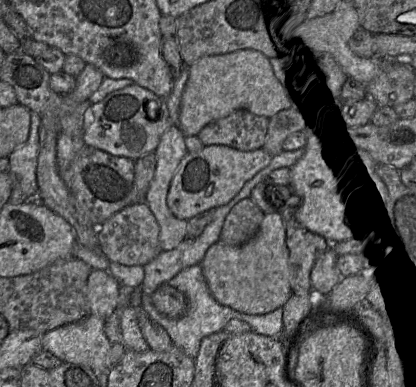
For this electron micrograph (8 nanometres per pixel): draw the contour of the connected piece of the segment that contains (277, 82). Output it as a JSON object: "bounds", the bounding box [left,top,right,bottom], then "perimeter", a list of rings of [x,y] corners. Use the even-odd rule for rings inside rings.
{"bounds":[178,48,294,136],"perimeter":[[[245,48],[201,57],[189,66],[189,77],[182,93],[178,127],[185,136],[197,136],[210,122],[244,108],[270,118],[294,101],[286,78],[281,77],[261,50]]]}

